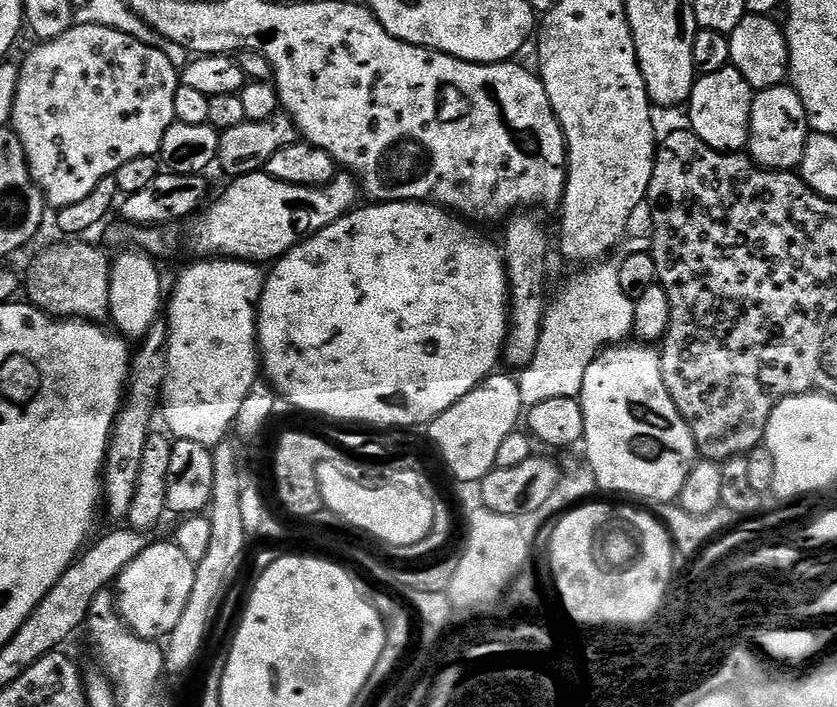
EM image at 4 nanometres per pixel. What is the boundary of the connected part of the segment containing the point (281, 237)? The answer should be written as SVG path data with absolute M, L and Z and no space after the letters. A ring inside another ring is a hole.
M267 171L237 176L229 184L232 185L216 201L213 199L199 213L198 221L200 220L200 225L192 232L192 248L197 252L195 254L197 257L275 262L307 236L321 232L326 226L338 222L338 218L342 218L348 212L353 211L358 204L356 199L361 199L362 196L360 185L357 184L356 179L347 174L336 175L323 188L294 186L290 182L278 182L278 178L269 176Z

